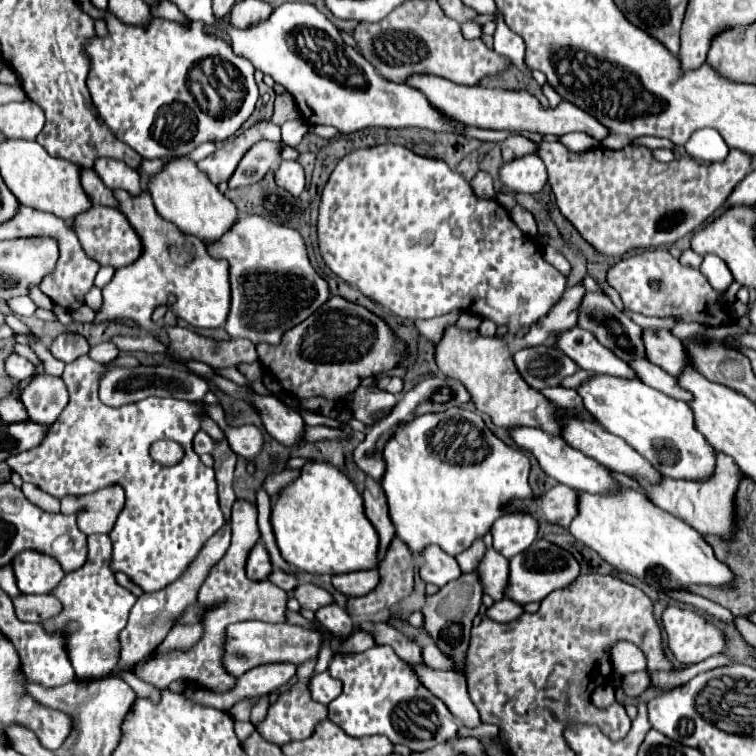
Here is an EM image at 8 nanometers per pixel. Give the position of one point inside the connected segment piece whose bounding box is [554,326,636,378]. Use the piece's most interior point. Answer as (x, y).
(579, 345)

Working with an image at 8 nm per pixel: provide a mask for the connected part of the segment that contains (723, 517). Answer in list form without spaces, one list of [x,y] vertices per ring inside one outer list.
[[[716,452],[716,468],[710,478],[706,480],[676,480],[670,476],[662,476],[660,482],[652,484],[640,476],[632,476],[644,490],[646,496],[656,504],[658,508],[670,512],[672,516],[678,516],[680,520],[686,520],[694,530],[698,530],[702,536],[716,534],[716,536],[732,536],[734,532],[734,492],[738,490],[738,480],[742,478],[740,468],[730,460],[730,456]]]

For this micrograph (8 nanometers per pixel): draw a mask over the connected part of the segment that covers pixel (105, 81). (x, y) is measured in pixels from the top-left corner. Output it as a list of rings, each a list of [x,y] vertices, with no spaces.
[[[106,12],[106,26],[108,26],[108,36],[106,38],[94,38],[88,46],[86,52],[92,60],[92,68],[88,74],[88,90],[92,96],[92,102],[100,114],[100,118],[112,128],[114,136],[118,140],[122,140],[124,144],[128,144],[132,150],[136,150],[142,158],[162,158],[162,156],[186,156],[190,154],[196,146],[200,146],[202,142],[222,142],[226,138],[230,138],[252,114],[256,100],[258,100],[258,86],[254,82],[254,66],[250,64],[250,60],[242,58],[242,56],[234,56],[234,52],[230,52],[230,44],[224,42],[222,38],[208,34],[202,24],[194,24],[190,22],[190,26],[182,26],[178,22],[168,22],[162,18],[154,18],[148,26],[128,26],[122,24],[116,16],[112,16],[110,12]]]

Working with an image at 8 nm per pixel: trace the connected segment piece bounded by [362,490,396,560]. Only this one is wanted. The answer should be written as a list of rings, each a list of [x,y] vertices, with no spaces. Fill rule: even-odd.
[[[364,490],[364,508],[366,508],[366,516],[368,520],[372,522],[372,526],[376,528],[378,532],[378,540],[380,540],[380,546],[378,546],[378,558],[382,560],[382,556],[386,554],[386,548],[390,546],[390,542],[394,540],[396,532],[394,532],[394,524],[388,516],[388,504],[386,504],[386,498],[384,494],[380,494],[378,498],[374,498],[368,490]]]

